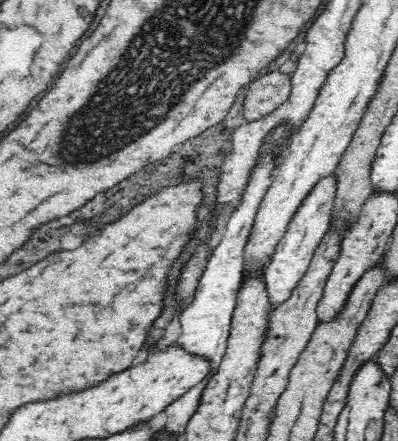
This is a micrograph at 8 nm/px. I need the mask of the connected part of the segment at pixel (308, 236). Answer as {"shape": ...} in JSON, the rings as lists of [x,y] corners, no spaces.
{"shape":[[[333,171],[317,181],[311,191],[304,197],[301,205],[298,205],[292,219],[289,220],[288,228],[277,242],[270,261],[263,271],[269,300],[271,300],[271,309],[275,309],[277,305],[284,302],[305,275],[316,247],[330,227],[331,211],[335,207],[335,197],[337,197],[337,174]]]}

